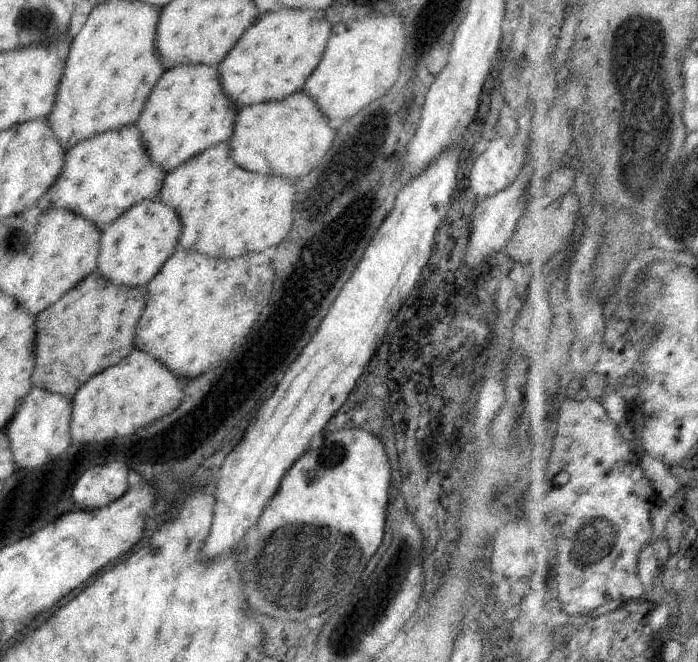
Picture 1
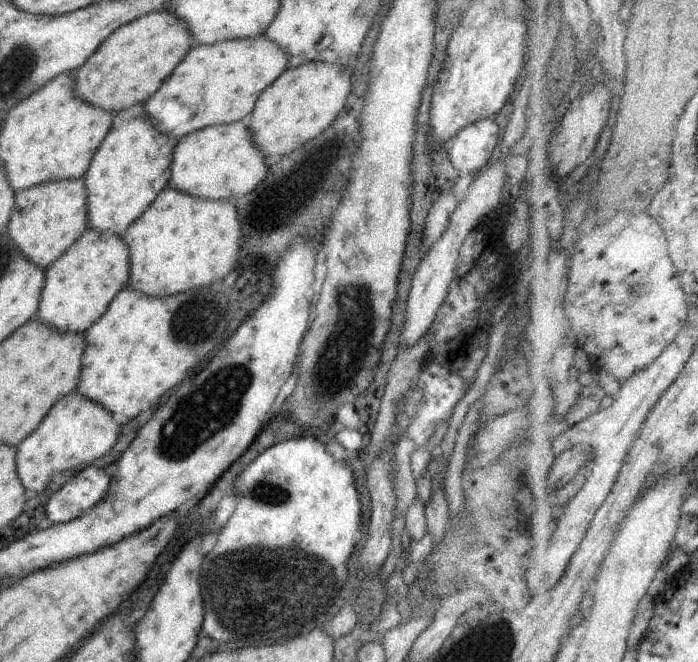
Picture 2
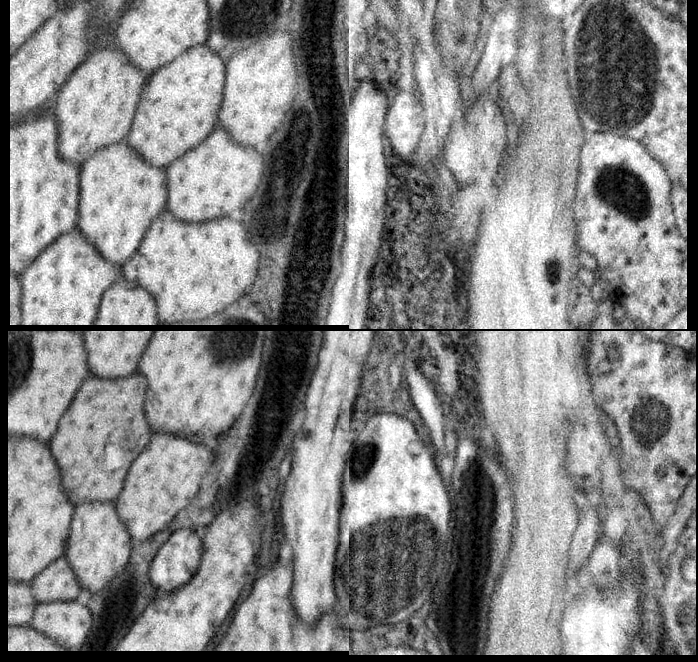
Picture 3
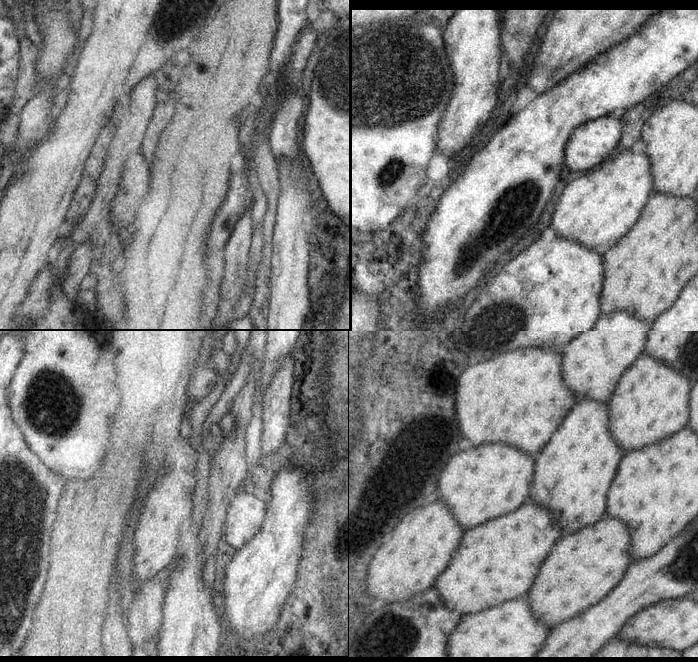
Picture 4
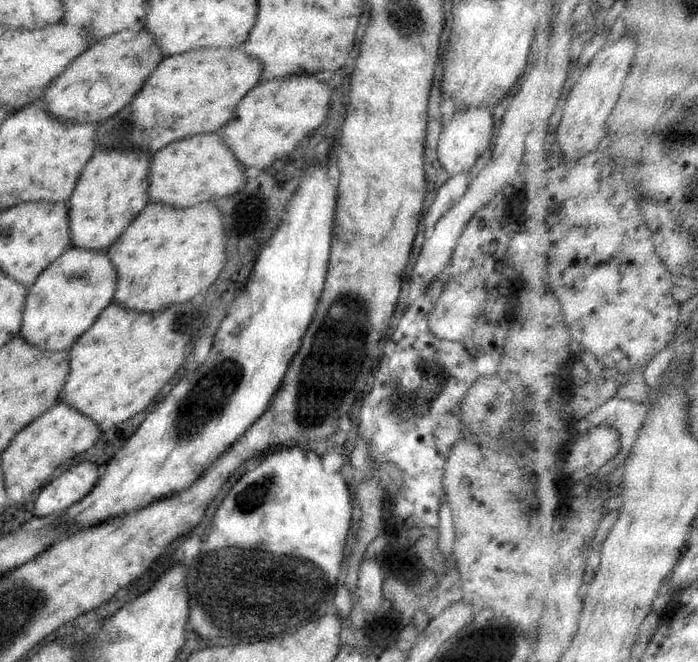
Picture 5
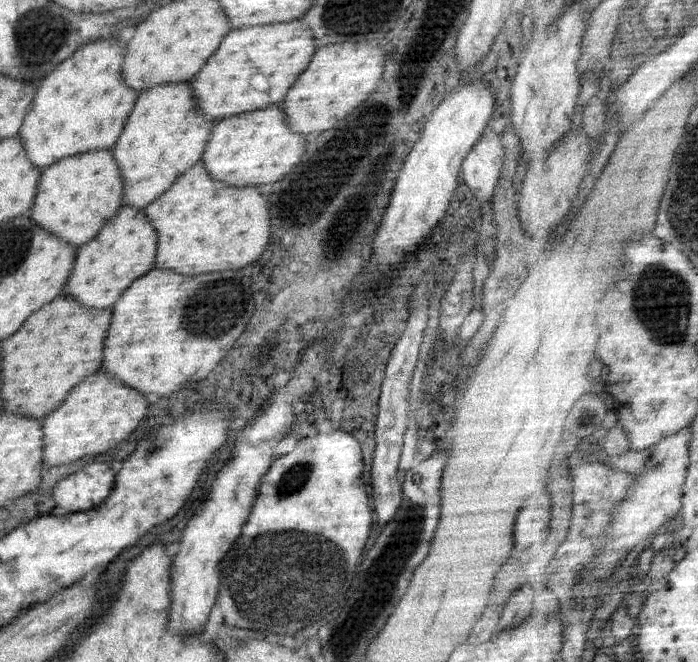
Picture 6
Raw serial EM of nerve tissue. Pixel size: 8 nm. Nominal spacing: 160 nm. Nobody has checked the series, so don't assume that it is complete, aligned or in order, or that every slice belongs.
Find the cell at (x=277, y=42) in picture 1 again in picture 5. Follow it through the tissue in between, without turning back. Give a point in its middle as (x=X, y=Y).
(x=195, y=91)

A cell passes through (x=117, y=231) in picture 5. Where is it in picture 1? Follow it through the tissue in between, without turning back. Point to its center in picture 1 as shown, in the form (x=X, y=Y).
(x=186, y=112)

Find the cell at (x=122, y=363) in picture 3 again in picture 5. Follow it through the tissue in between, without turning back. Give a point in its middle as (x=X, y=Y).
(x=61, y=305)

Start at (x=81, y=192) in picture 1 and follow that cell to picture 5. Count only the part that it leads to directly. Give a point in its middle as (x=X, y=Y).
(x=29, y=237)

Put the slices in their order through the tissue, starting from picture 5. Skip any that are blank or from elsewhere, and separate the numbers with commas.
5, 2, 4, 6, 3, 1

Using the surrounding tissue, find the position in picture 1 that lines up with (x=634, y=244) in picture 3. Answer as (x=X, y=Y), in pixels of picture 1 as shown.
(x=656, y=363)

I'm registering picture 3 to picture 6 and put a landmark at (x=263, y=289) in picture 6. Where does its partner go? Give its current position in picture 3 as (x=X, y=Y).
(x=263, y=318)

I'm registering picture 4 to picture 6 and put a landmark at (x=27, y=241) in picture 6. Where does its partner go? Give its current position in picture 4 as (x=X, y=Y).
(x=680, y=367)

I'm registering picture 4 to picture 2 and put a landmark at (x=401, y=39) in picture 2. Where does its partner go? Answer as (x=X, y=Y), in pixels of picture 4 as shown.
(x=339, y=621)

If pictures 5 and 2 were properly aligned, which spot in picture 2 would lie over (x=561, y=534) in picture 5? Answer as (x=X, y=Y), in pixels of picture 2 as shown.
(x=552, y=537)

